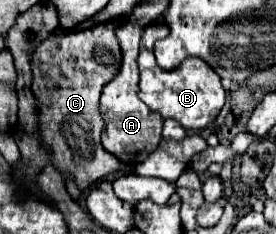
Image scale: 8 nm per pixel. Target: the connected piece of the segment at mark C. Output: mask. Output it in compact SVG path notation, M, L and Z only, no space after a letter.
M114 17L96 23L78 35L46 39L36 47L36 55L32 57L32 91L40 111L40 137L52 147L52 163L58 173L66 179L74 179L80 191L86 191L92 183L100 181L100 177L122 171L120 161L100 145L104 121L98 109L102 87L120 71L122 49L116 37L120 27L122 17Z

